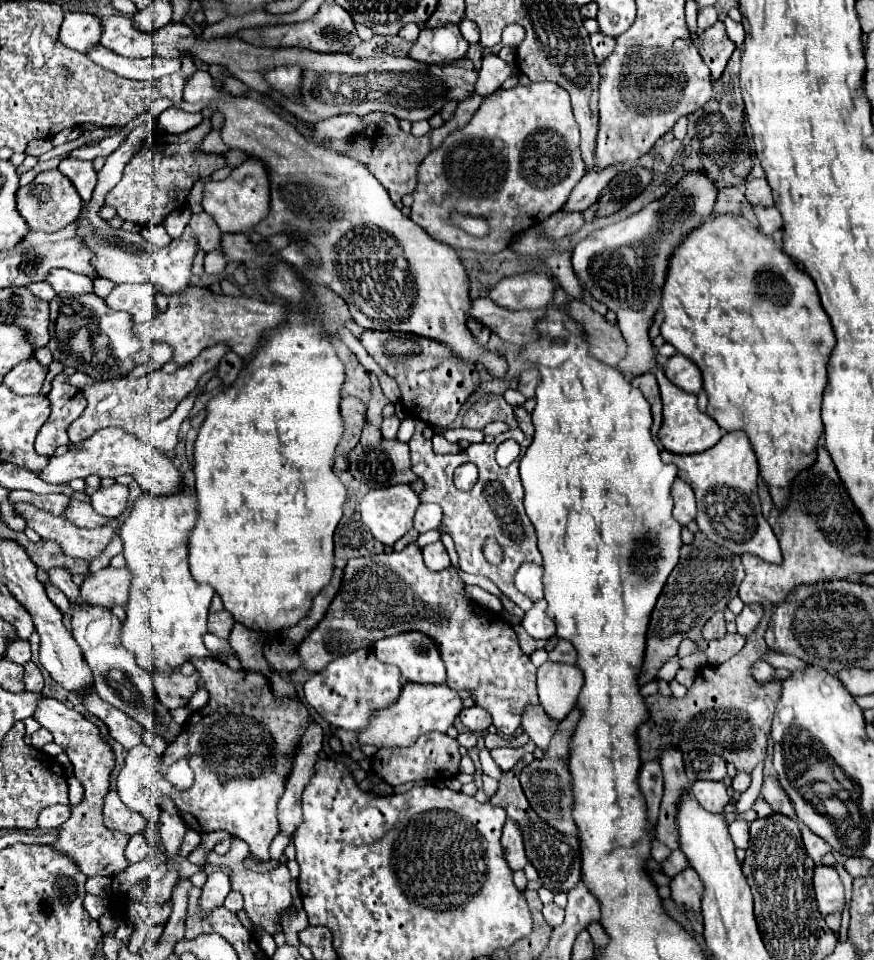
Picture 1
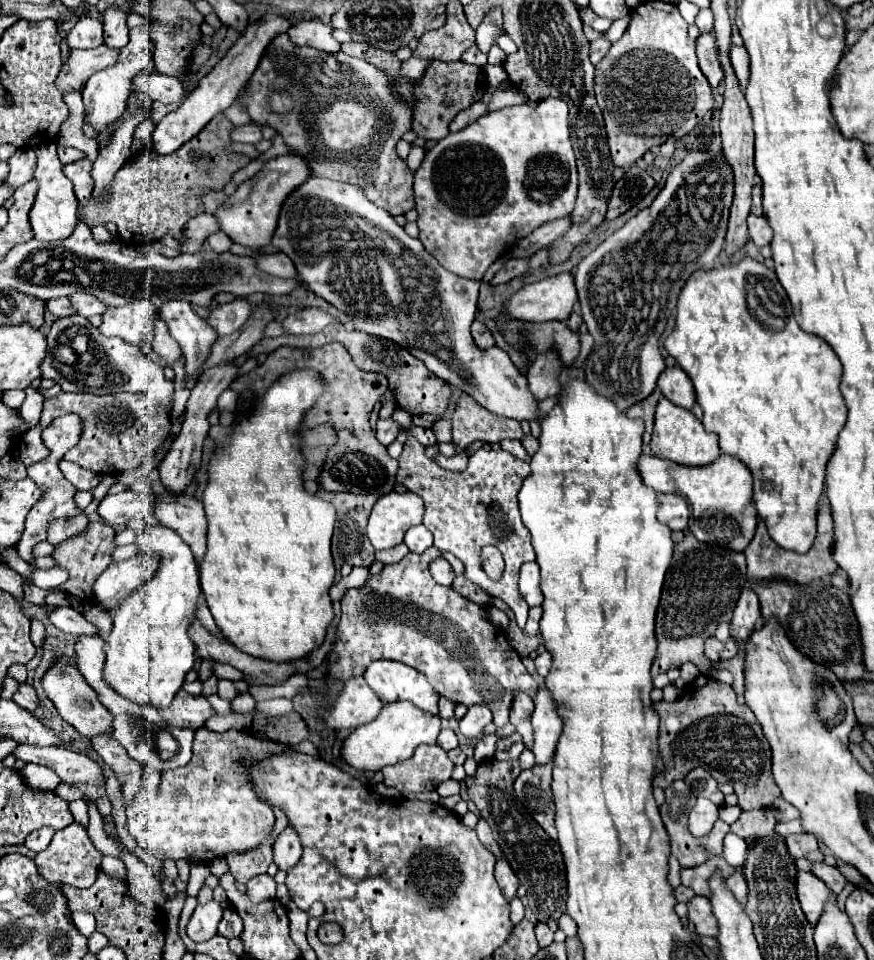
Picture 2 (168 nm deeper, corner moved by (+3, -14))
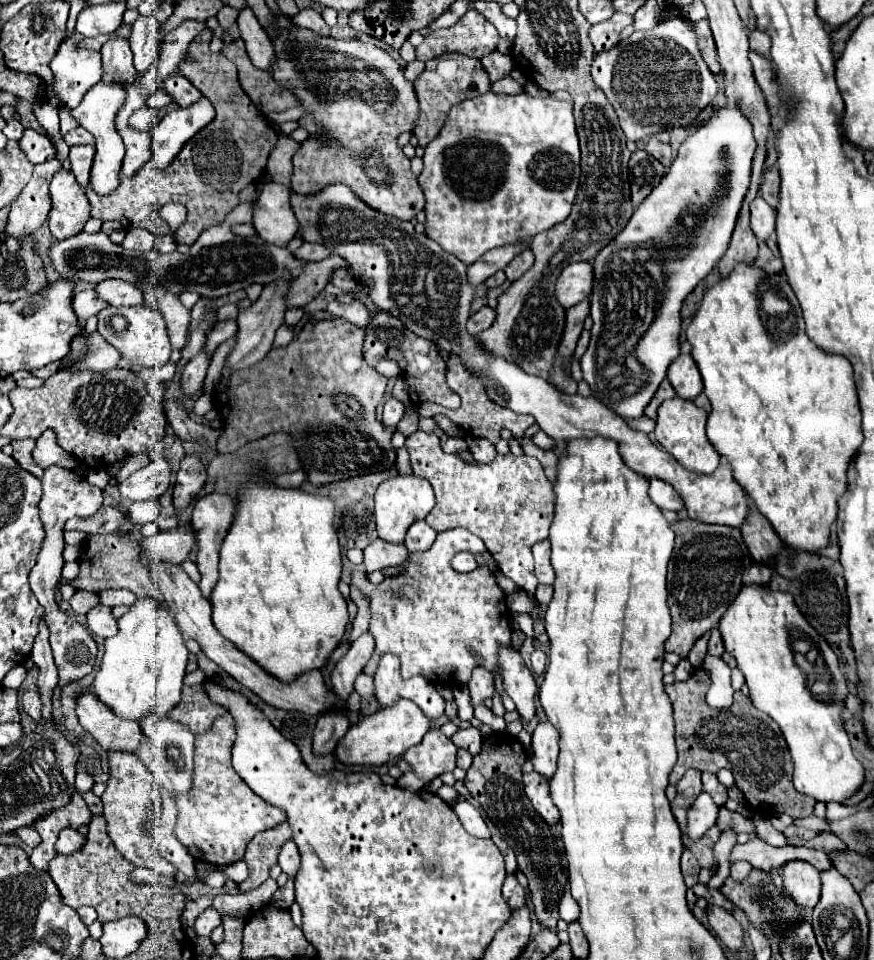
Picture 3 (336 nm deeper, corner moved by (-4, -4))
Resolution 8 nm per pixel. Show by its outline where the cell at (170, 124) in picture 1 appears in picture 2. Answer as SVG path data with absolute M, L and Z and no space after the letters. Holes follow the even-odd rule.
M266 15L262 21L250 23L248 29L246 29L246 33L240 35L238 41L234 43L234 47L222 57L222 61L220 61L206 77L202 77L202 79L198 81L196 89L184 99L184 103L182 103L176 111L168 113L168 115L156 125L154 137L152 137L152 141L154 141L154 151L156 151L158 155L170 155L174 149L182 147L186 141L190 141L192 137L196 137L196 135L210 123L210 119L212 119L214 115L226 111L226 109L232 105L232 101L242 93L246 81L252 77L254 69L256 69L258 63L260 63L260 57L262 57L266 45L268 45L276 35L286 33L290 25L292 25L290 21L286 21L284 17L278 17L278 15Z

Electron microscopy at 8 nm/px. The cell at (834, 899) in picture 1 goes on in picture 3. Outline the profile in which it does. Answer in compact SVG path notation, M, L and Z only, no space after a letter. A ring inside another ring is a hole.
M789 861L783 869L785 889L789 889L793 901L811 911L821 899L821 873L805 861Z

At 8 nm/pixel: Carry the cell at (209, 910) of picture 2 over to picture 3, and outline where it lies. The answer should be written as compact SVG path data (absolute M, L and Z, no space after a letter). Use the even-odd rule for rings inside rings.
M207 907L197 919L195 919L195 931L201 937L209 937L209 933L221 925L221 915L217 909Z

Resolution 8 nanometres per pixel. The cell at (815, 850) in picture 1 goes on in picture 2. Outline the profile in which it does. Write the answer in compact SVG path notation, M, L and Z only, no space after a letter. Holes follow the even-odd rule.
M788 835L786 837L786 847L794 857L804 857L810 851L818 849L818 841L814 835Z

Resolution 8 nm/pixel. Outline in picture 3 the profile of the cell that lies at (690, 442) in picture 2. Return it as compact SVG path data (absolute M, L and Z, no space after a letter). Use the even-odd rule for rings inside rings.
M673 397L673 399L667 399L659 407L657 413L659 413L659 417L657 417L657 427L655 427L655 437L667 453L671 453L679 463L683 463L685 467L689 467L693 471L713 473L719 467L721 455L717 453L713 443L705 435L705 423L707 423L705 409L699 409L693 401Z

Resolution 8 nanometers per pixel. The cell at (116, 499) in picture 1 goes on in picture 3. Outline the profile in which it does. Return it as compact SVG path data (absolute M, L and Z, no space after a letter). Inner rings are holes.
M157 455L157 463L149 463L129 479L119 483L119 493L127 501L147 501L161 497L169 487L169 463Z

